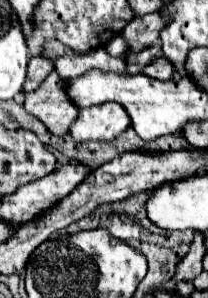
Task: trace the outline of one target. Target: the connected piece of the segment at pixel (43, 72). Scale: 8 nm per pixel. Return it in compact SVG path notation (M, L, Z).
M31 57L29 69L27 69L27 81L25 81L25 91L33 91L39 87L39 83L45 81L49 71L53 71L53 63L49 63L47 57Z

